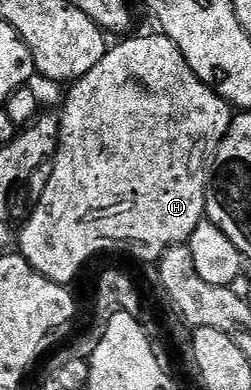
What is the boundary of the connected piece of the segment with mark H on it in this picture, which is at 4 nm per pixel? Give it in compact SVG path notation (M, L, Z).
M163 32L148 34L145 38L125 37L117 46L113 45L82 76L77 82L71 83L68 99L64 102L64 111L58 114L60 120L60 143L56 145L56 157L51 159L50 169L47 171L48 182L44 189L39 191L36 207L28 218L28 223L20 230L19 253L42 276L46 276L52 282L72 284L76 273L91 260L95 254L103 250L121 250L124 254L133 254L140 262L159 263L171 246L183 246L191 238L194 228L205 221L206 192L210 177L210 163L216 157L216 150L220 147L220 141L228 134L228 129L234 117L233 107L222 96L218 96L197 74L192 71L190 64L186 64L186 56Z

